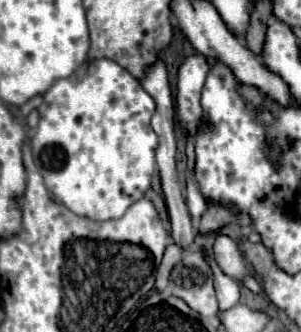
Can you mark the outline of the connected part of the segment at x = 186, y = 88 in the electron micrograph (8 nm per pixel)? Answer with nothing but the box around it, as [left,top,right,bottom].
[177,55,209,133]

